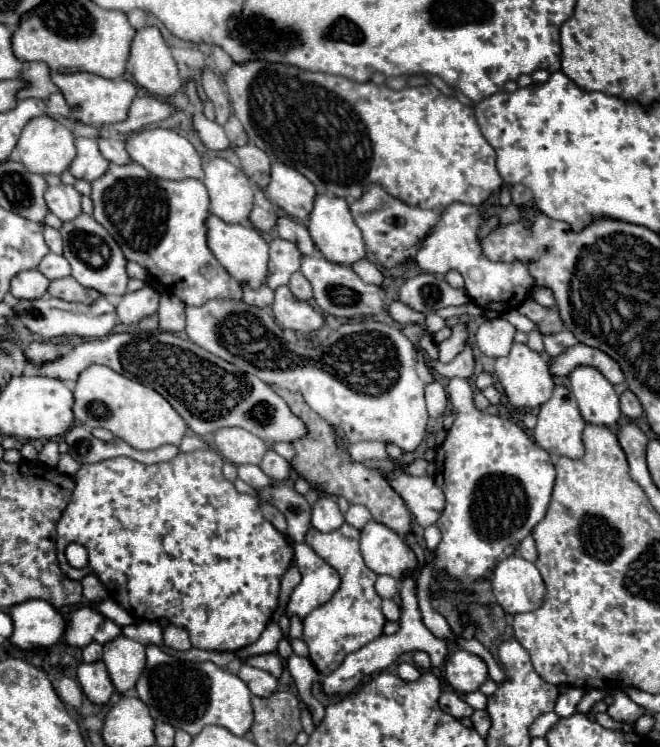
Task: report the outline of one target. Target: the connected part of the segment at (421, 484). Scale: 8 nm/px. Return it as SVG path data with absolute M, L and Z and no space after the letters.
M404 472L388 474L392 488L402 496L418 524L436 524L444 510L444 492L432 476L410 476Z

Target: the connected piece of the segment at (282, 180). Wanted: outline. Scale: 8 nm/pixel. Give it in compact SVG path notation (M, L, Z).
M272 162L266 196L290 216L306 220L310 214L310 204L314 204L316 188L298 170L282 162Z

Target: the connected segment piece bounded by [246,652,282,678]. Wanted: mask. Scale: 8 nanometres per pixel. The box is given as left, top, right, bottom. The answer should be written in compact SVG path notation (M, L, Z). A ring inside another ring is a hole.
M276 652L252 656L252 658L248 658L246 662L248 662L250 666L254 666L254 668L260 668L260 670L270 672L270 674L276 676L276 678L282 674L282 660L280 660L280 656L278 656Z

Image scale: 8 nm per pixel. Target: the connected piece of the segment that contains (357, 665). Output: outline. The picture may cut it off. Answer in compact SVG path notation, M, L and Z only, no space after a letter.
M408 574L408 576L404 576L400 580L400 600L402 600L402 616L400 616L400 622L398 622L400 624L398 632L392 634L392 636L378 636L370 644L362 646L358 652L352 652L350 656L346 656L346 660L340 664L340 668L334 670L332 674L328 674L322 680L322 690L326 694L346 694L346 692L350 692L352 688L356 688L360 684L360 680L364 676L370 676L372 672L382 672L384 668L388 668L392 662L396 662L406 652L416 652L416 650L426 652L430 656L430 660L432 660L432 666L440 666L444 662L444 658L448 656L446 640L434 636L422 622L420 608L418 608L414 574Z

